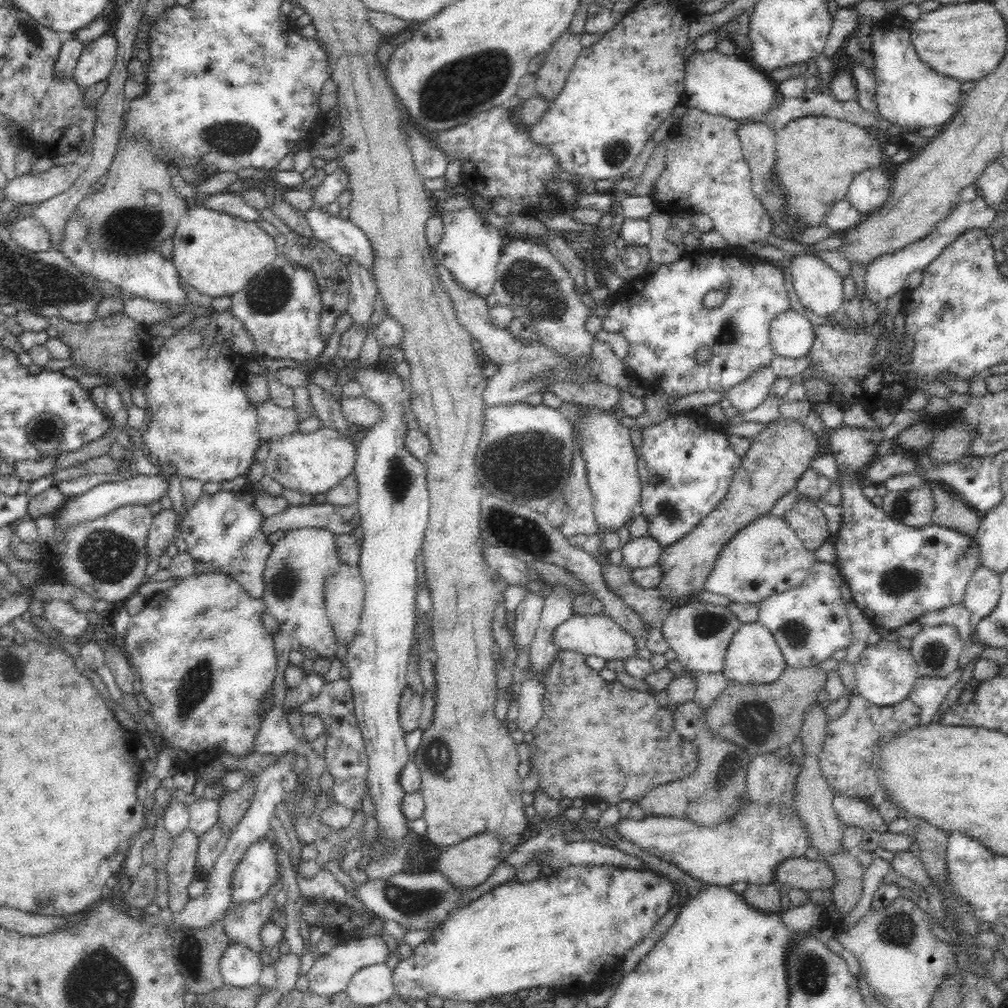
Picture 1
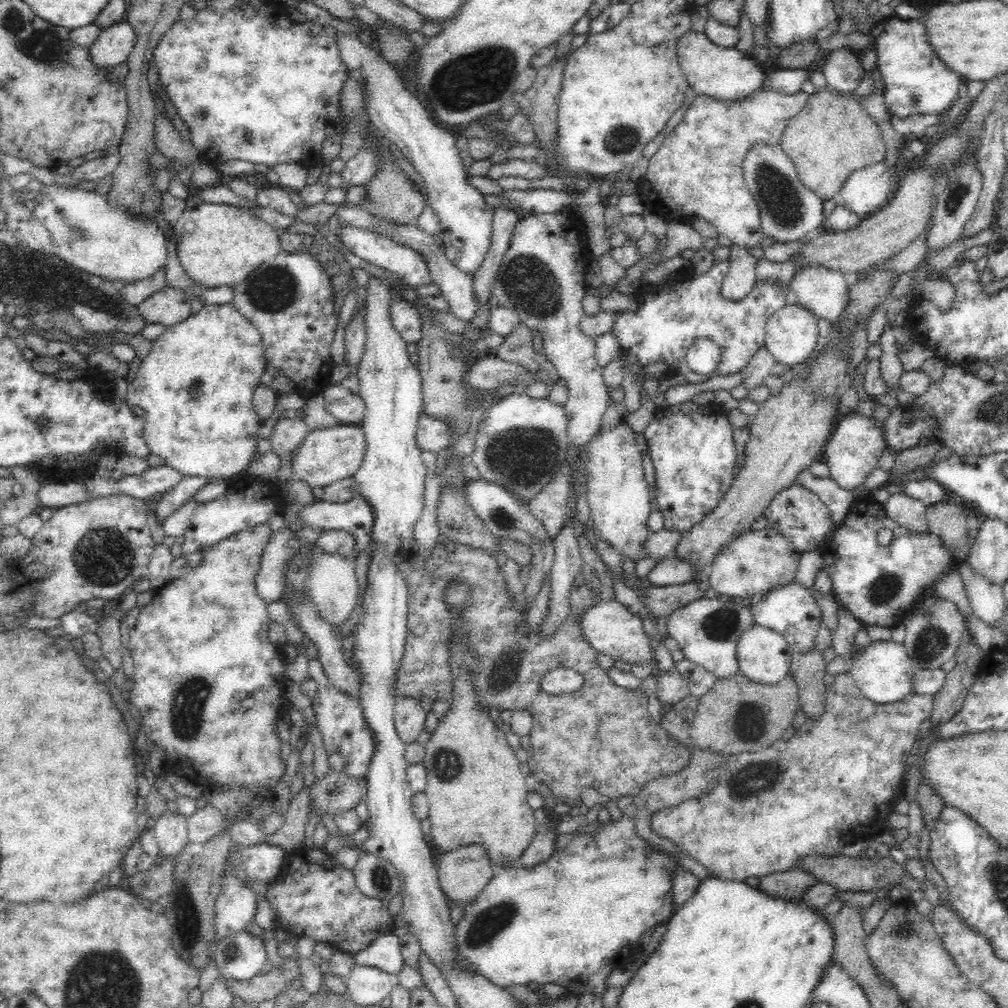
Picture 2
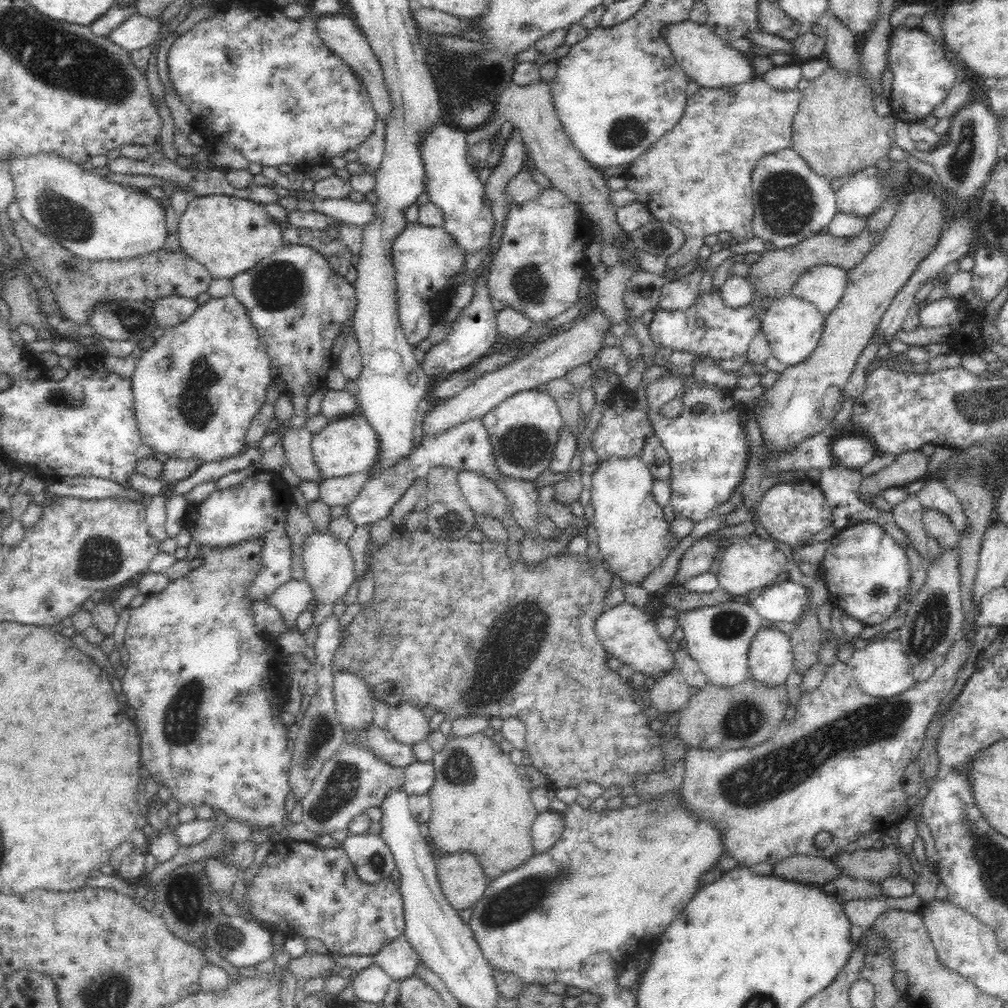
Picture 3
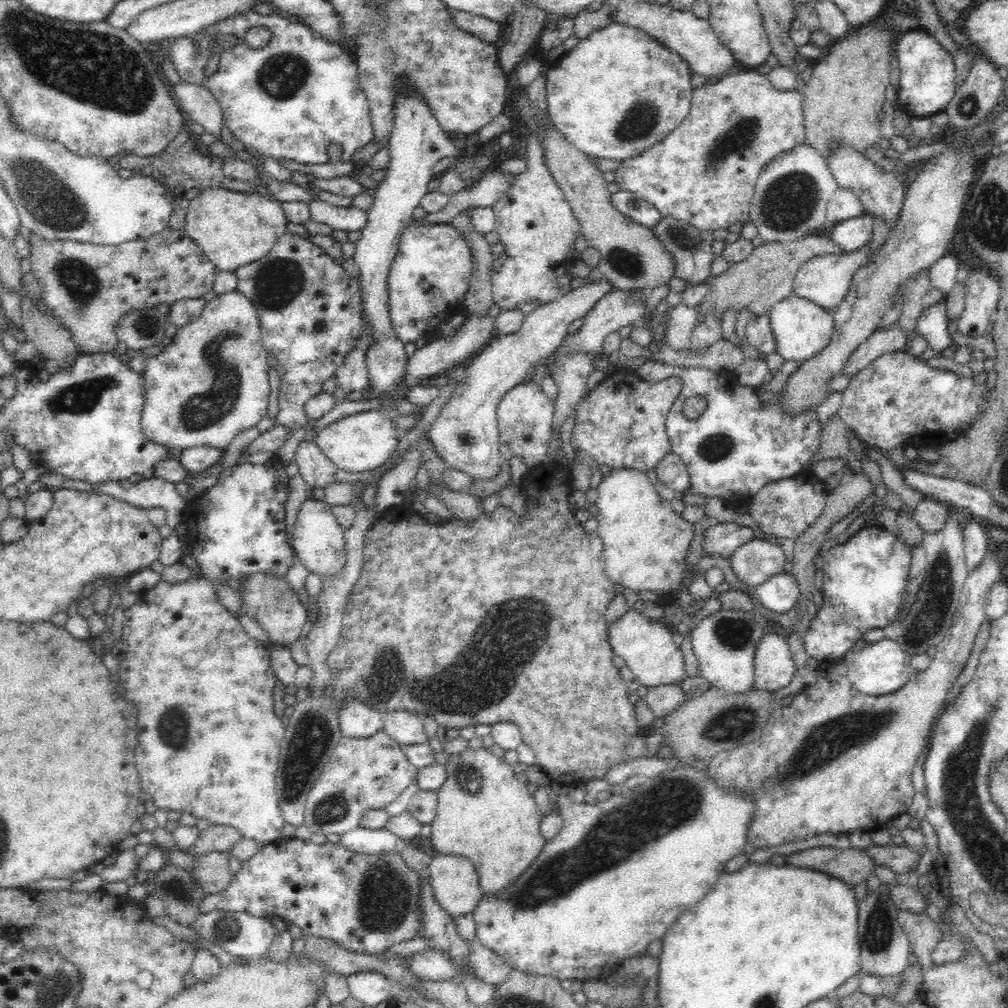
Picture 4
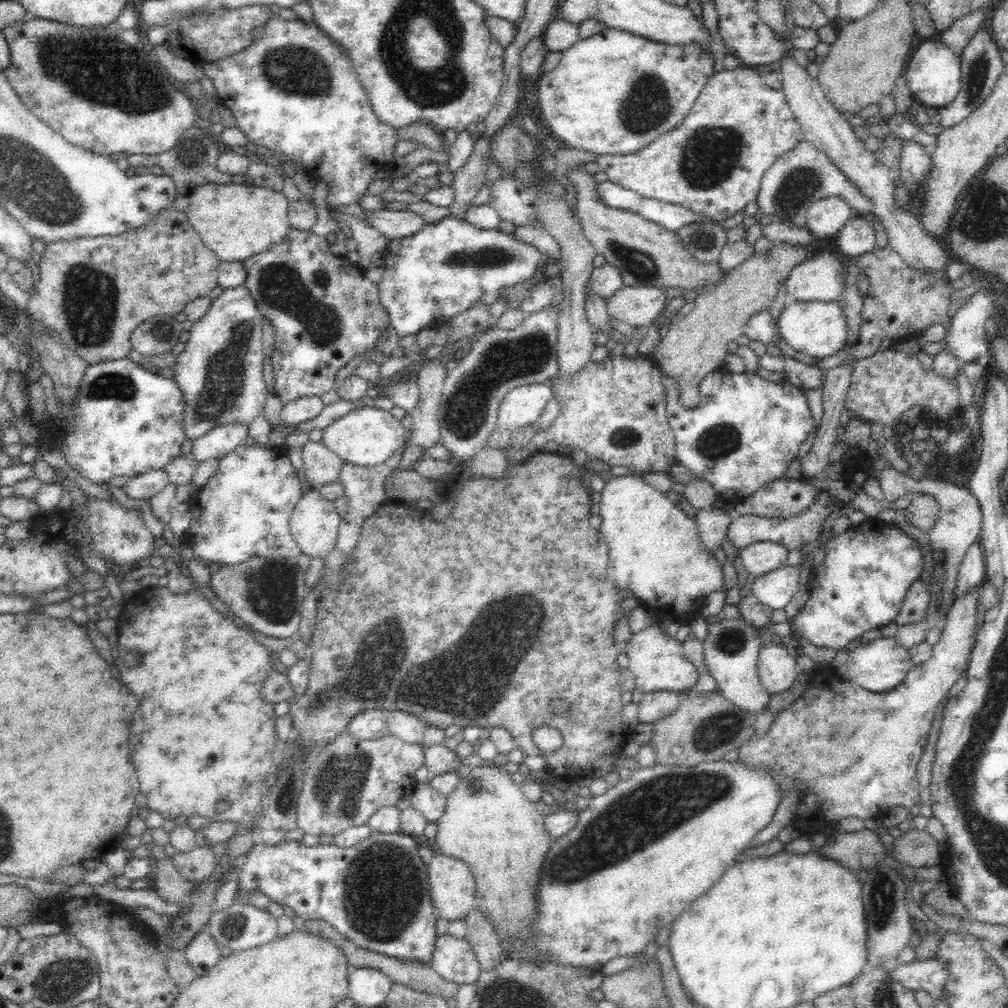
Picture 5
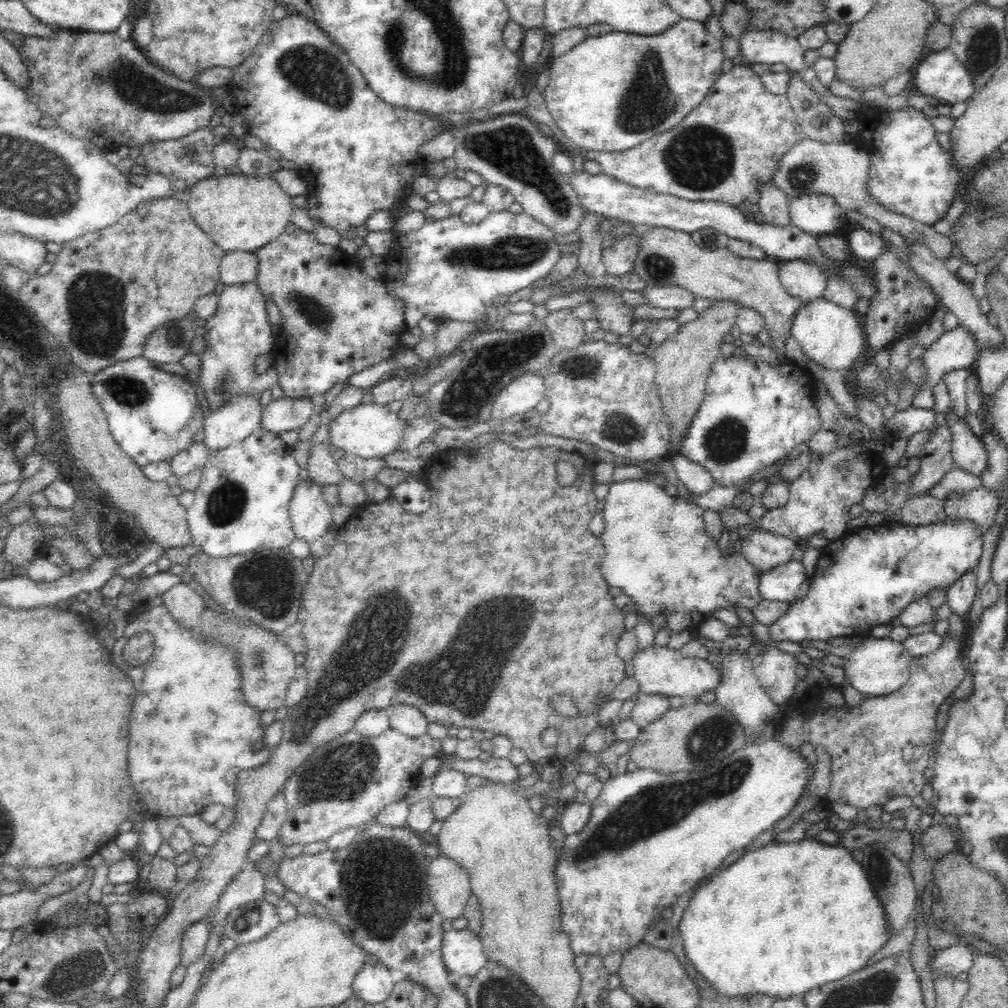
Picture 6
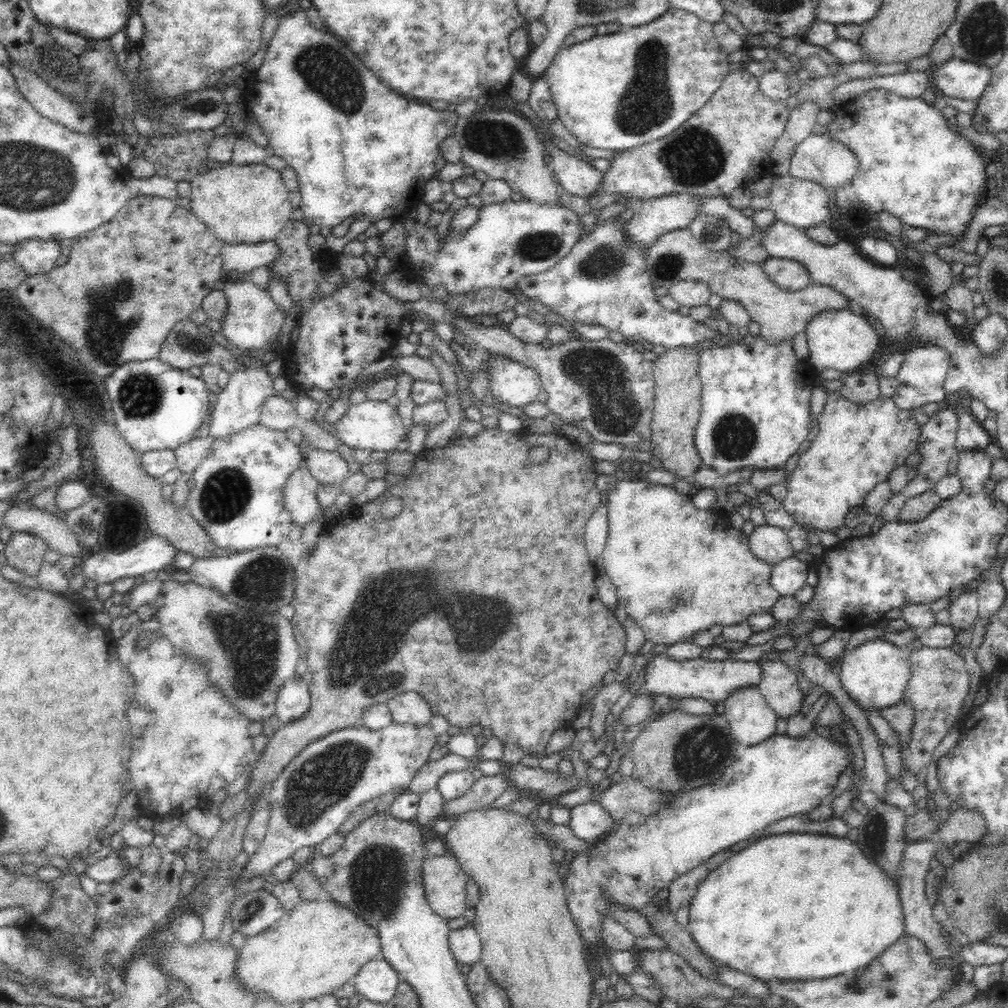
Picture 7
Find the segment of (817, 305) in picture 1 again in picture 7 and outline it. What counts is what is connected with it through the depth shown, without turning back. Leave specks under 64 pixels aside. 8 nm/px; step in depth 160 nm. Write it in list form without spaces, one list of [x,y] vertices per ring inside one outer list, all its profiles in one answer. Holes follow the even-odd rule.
[[[767,257],[763,265],[770,280],[784,290],[801,291],[812,284],[810,273],[797,260]]]

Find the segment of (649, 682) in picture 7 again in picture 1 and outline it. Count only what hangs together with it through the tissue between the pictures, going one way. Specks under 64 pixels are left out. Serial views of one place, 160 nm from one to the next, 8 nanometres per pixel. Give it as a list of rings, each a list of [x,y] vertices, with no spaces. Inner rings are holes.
[[[606,614],[597,615],[572,615],[568,620],[562,621],[554,628],[554,646],[558,651],[574,651],[586,656],[599,656],[605,661],[624,660],[636,654],[636,643],[630,633],[626,633],[622,627]]]

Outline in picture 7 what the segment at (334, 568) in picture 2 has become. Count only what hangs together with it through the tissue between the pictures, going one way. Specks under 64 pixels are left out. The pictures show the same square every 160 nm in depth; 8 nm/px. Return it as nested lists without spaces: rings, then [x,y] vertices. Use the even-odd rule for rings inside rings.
[[[303,466],[292,475],[284,488],[285,507],[289,510],[294,525],[304,528],[322,515],[318,501],[319,483]]]

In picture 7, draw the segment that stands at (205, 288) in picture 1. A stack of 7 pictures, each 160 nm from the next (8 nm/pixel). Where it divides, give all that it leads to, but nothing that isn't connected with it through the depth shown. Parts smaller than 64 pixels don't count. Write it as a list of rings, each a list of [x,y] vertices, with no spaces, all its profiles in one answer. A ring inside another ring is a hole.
[[[226,163],[220,168],[197,174],[190,182],[190,210],[223,243],[258,244],[273,241],[291,221],[293,208],[281,171],[264,163],[248,166]]]

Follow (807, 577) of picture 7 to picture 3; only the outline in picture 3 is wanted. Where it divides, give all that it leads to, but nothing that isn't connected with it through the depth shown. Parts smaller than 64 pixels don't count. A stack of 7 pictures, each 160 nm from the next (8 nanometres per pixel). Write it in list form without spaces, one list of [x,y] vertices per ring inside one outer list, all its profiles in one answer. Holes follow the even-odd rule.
[[[794,581],[773,583],[764,587],[752,605],[765,622],[788,622],[792,627],[804,609],[807,591],[804,585]]]

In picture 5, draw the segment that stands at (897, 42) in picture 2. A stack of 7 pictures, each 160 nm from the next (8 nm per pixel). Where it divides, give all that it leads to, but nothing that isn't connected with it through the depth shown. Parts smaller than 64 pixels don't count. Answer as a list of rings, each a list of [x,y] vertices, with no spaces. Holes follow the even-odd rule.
[[[940,36],[918,39],[906,60],[906,80],[913,101],[926,107],[942,108],[956,98],[961,88],[961,59],[945,45]]]

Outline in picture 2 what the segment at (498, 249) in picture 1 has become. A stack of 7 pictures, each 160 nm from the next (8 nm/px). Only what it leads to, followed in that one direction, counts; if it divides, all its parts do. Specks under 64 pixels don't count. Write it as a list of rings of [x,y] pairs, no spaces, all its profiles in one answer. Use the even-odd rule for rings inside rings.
[[[338,32],[337,43],[340,56],[348,71],[356,71],[356,74],[360,76],[365,93],[365,109],[369,116],[369,124],[382,137],[388,139],[390,143],[394,143],[404,157],[410,161],[411,171],[418,181],[419,188],[424,192],[427,205],[431,206],[438,216],[439,231],[433,234],[436,244],[444,251],[444,256],[452,265],[464,274],[473,276],[481,267],[481,262],[485,259],[485,254],[490,246],[493,231],[493,210],[484,203],[483,194],[466,182],[468,171],[463,161],[460,160],[456,143],[454,143],[454,138],[458,134],[452,128],[436,122],[423,100],[408,88],[403,78],[398,76],[398,72],[381,55],[376,46],[369,48],[354,33]]]

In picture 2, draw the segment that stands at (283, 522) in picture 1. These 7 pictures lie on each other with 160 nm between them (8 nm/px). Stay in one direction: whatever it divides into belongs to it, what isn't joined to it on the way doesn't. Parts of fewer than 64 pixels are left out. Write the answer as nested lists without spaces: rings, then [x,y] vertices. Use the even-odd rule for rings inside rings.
[[[356,496],[356,498],[352,498],[352,500],[348,500],[347,502],[326,502],[324,500],[322,501],[317,501],[314,502],[313,504],[307,505],[307,506],[296,506],[296,515],[298,515],[298,519],[300,519],[300,521],[302,521],[302,526],[312,526],[313,528],[321,528],[322,531],[325,530],[345,530],[346,532],[349,532],[350,534],[353,535],[353,537],[355,538],[355,551],[354,552],[354,556],[351,557],[351,560],[353,561],[355,558],[355,555],[360,552],[360,550],[362,550],[363,548],[366,548],[366,545],[368,545],[370,543],[370,530],[372,528],[372,524],[374,524],[374,511],[372,511],[373,509],[365,503],[365,499],[362,496]]]

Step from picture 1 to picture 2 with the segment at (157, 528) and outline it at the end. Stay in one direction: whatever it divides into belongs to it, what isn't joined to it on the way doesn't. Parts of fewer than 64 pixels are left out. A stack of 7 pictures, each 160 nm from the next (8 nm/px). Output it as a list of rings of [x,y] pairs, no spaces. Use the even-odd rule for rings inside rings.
[[[182,477],[182,480],[164,493],[162,500],[158,502],[154,515],[159,525],[162,526],[169,516],[178,511],[189,498],[194,497],[203,486],[210,482],[211,480],[207,480],[206,477]]]

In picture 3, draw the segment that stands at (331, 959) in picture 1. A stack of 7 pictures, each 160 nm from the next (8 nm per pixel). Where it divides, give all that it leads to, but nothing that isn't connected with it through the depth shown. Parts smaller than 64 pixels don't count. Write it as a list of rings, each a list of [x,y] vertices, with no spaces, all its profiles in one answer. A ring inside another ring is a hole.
[[[404,935],[398,936],[376,954],[373,965],[382,968],[393,980],[413,977],[418,966],[419,954],[411,948]]]

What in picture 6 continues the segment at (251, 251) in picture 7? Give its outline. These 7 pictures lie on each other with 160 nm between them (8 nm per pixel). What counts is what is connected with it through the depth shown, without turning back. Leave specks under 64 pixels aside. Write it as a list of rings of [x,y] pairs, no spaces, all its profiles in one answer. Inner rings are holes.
[[[234,251],[224,253],[219,271],[225,285],[254,282],[257,276],[258,257],[253,252]]]

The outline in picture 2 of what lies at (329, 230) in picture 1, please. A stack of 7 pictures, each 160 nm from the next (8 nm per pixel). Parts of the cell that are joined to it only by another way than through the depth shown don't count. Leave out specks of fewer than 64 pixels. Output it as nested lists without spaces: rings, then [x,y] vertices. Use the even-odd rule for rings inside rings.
[[[342,225],[336,235],[344,247],[346,247],[346,250],[361,258],[362,261],[380,266],[380,268],[386,268],[386,270],[390,270],[390,272],[395,274],[399,280],[399,283],[396,285],[398,290],[418,288],[418,286],[431,284],[430,273],[426,263],[424,263],[424,257],[418,251],[408,248],[408,245],[398,244],[383,233],[350,225]]]

